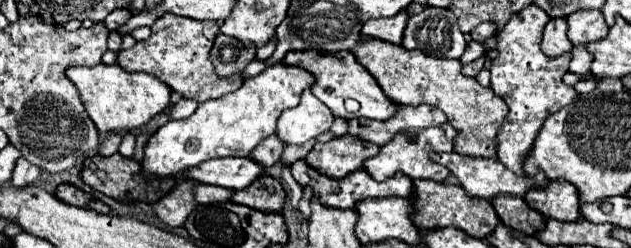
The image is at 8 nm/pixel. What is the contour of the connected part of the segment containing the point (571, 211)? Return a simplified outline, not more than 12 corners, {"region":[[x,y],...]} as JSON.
{"region":[[550,181],[524,199],[546,219],[578,221],[580,197],[572,183]]}

